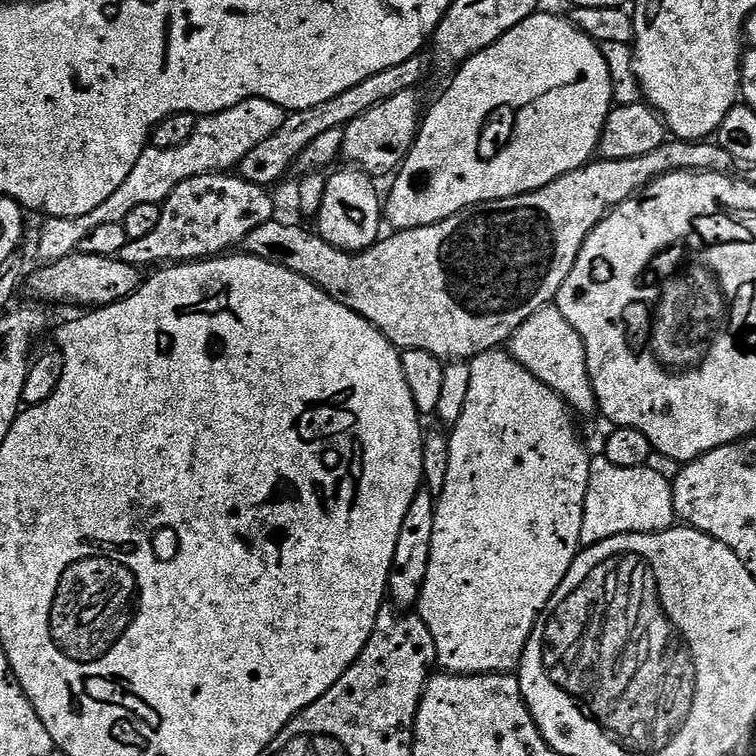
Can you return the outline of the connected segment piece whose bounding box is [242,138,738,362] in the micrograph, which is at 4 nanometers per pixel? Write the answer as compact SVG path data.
M669 138L665 140L662 146L658 146L658 150L650 150L650 154L642 154L642 158L626 158L625 160L601 159L599 161L600 164L596 163L589 162L583 168L574 170L570 174L566 174L562 178L558 178L554 182L550 182L533 192L527 192L521 196L506 198L505 200L491 200L485 204L473 204L472 207L464 208L458 214L454 214L445 220L440 220L436 224L427 224L426 226L418 226L417 228L401 228L393 231L391 233L393 236L385 235L383 238L377 240L374 246L370 246L364 252L347 252L338 246L330 246L330 242L326 242L320 237L319 231L313 230L311 227L309 227L310 229L299 228L296 224L283 224L280 218L273 218L270 222L258 226L258 230L250 230L250 234L245 238L242 248L249 256L257 256L271 264L282 266L286 270L294 270L294 274L298 274L302 278L314 282L314 286L318 286L326 294L330 294L330 298L342 302L342 306L346 306L350 310L354 310L354 314L366 318L366 322L370 322L375 326L397 350L406 348L410 350L426 350L426 354L434 354L439 360L445 362L451 362L451 360L464 360L463 362L468 362L471 361L472 357L480 356L483 352L490 352L507 345L512 335L518 330L518 326L522 326L522 322L526 322L526 318L530 318L538 310L549 307L555 301L556 295L560 293L562 286L566 282L566 278L570 274L570 270L574 270L574 262L578 258L578 254L582 250L586 238L604 221L604 217L616 205L632 199L646 185L651 184L656 177L665 176L671 172L717 172L723 176L731 176L738 168L734 155L724 150L720 144L713 142L711 139L677 140Z

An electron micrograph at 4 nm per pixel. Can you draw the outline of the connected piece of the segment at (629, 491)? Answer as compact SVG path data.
M639 468L621 471L616 474L609 484L604 484L604 476L600 470L593 471L592 479L589 480L584 496L584 517L580 520L580 540L584 548L594 546L606 538L614 538L615 535L624 535L627 532L643 532L646 524L643 524L644 516L652 520L656 512L648 508L644 512L644 492L652 496L656 488L648 484L644 488L644 472Z

